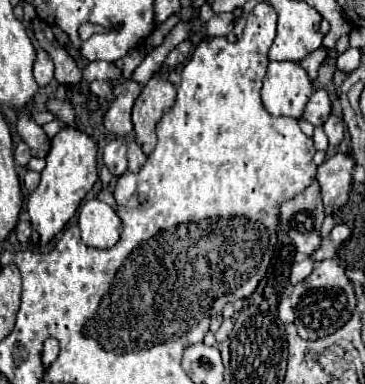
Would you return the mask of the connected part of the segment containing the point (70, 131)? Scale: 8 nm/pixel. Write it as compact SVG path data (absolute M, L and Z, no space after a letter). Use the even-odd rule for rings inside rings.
M65 127L51 141L51 151L47 153L47 167L41 171L39 187L27 199L27 213L31 227L39 233L39 245L47 245L67 221L75 215L83 197L91 191L97 175L97 147L87 133L81 133L73 127Z

